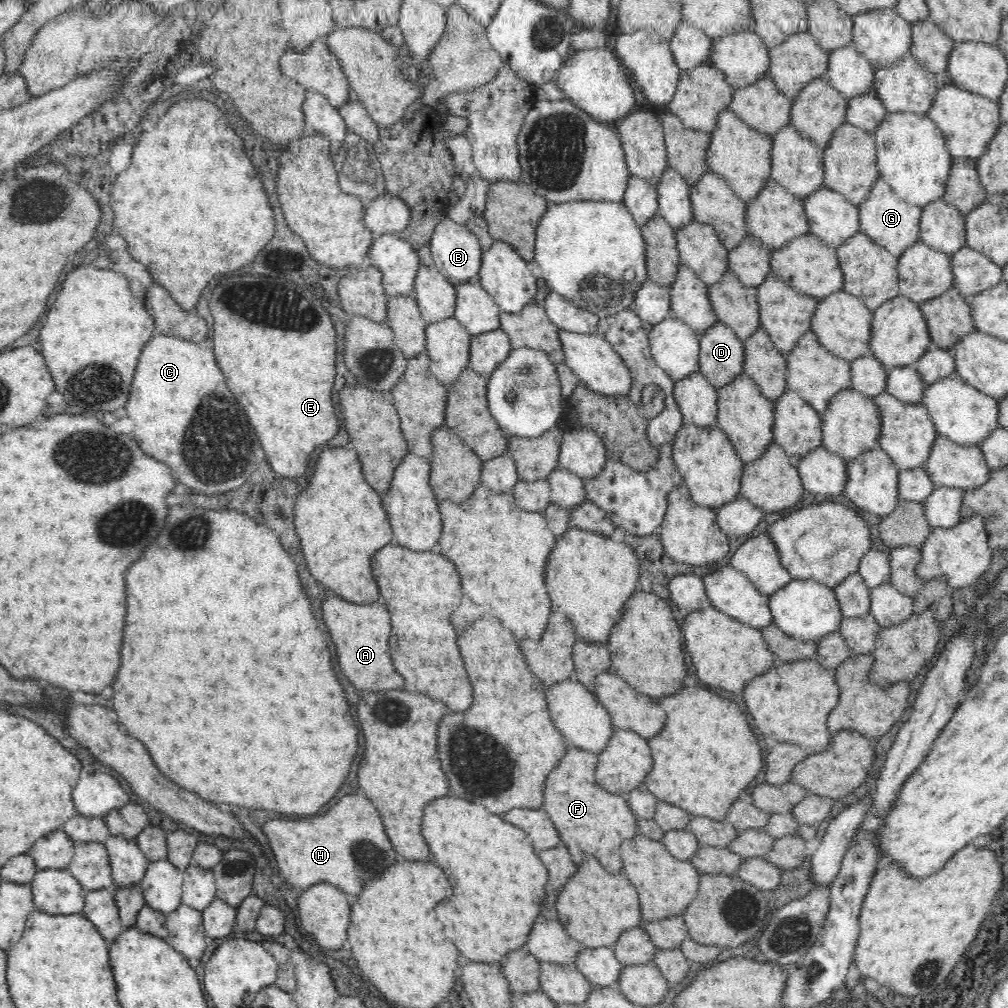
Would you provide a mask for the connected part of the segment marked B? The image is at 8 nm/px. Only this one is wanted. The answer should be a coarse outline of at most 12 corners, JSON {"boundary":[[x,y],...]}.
{"boundary":[[444,217],[428,245],[454,286],[478,282],[484,248]]}

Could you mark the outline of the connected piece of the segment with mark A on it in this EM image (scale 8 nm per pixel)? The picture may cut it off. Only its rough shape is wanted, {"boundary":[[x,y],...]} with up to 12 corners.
{"boundary":[[334,598],[322,618],[358,690],[400,690],[388,610]]}

